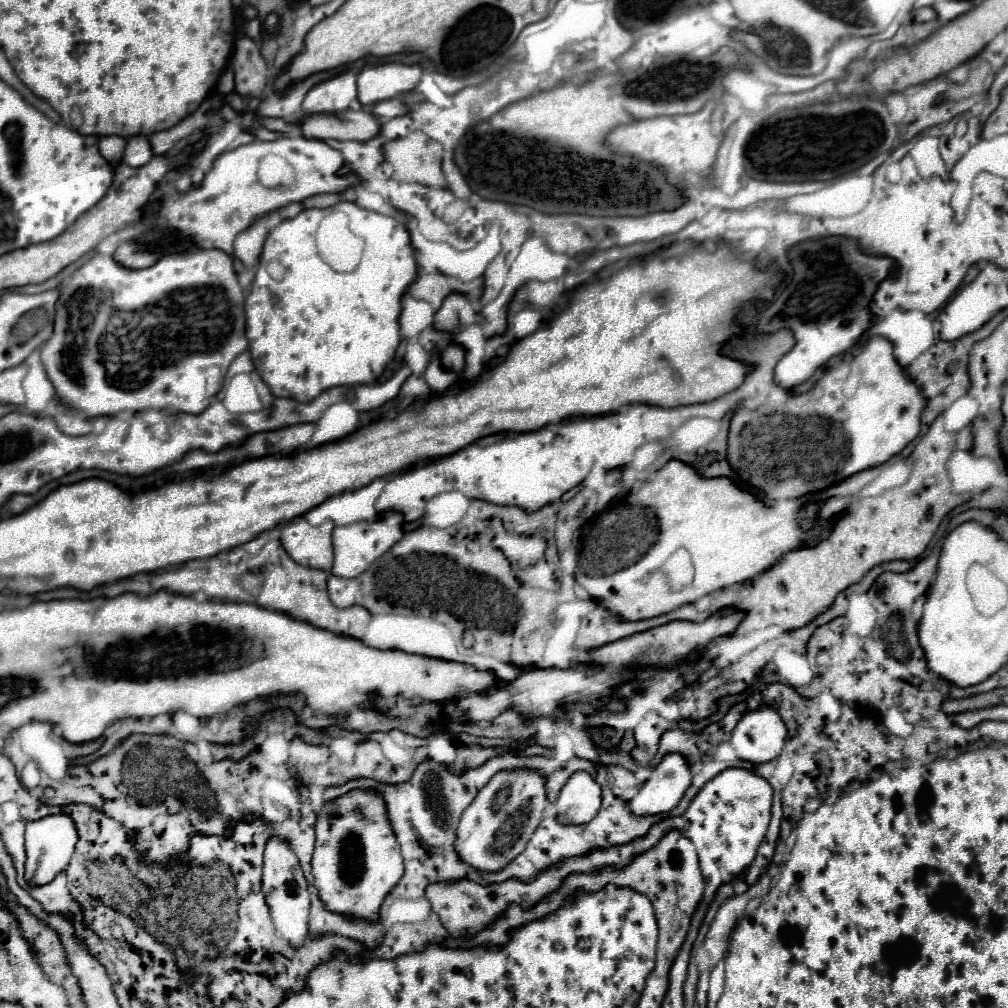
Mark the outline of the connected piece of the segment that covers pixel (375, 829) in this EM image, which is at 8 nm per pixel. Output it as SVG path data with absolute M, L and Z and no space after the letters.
M355 788L331 802L325 802L321 812L317 814L315 836L317 840L315 840L315 852L313 852L311 864L313 864L315 886L325 906L331 912L377 920L379 918L377 912L379 912L383 898L393 890L393 886L403 876L403 856L399 850L399 842L395 840L391 822L387 818L387 806L385 806L383 796L379 796L377 790Z

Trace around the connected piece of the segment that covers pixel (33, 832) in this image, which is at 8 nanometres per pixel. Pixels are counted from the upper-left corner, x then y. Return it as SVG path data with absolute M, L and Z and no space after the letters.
M51 814L43 820L29 820L25 832L25 848L27 848L27 864L25 864L25 880L31 886L41 886L51 882L59 872L63 872L75 852L75 844L79 834L75 832L75 822L67 814Z

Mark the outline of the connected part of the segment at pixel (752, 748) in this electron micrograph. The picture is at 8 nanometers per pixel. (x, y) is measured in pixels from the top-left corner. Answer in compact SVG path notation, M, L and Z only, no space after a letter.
M761 706L743 714L729 742L735 748L737 758L761 764L781 754L785 738L787 728L781 716L775 712L775 708Z

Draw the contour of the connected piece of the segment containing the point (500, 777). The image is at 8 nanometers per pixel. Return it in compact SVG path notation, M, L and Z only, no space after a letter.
M515 768L497 772L479 790L475 800L461 816L455 842L455 850L461 860L477 870L495 872L517 858L527 846L535 828L539 826L543 810L547 806L545 782L547 780L539 770Z

